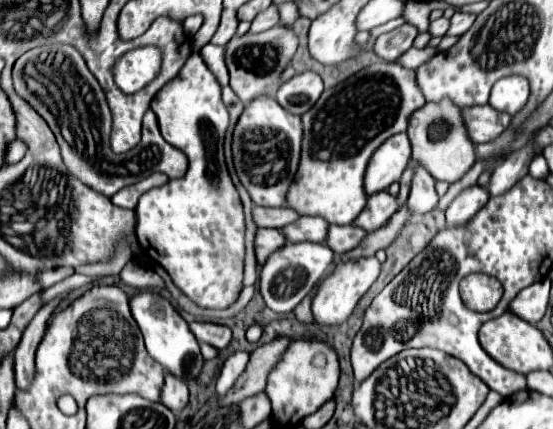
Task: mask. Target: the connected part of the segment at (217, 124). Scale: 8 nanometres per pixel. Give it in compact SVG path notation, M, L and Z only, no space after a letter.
M197 52L185 62L179 78L173 78L169 86L159 90L151 102L151 110L157 114L163 138L185 152L189 158L189 170L179 180L169 180L161 188L151 188L139 198L135 208L137 240L141 250L159 262L175 286L201 308L229 308L237 302L243 290L243 264L245 264L245 214L239 200L239 192L229 176L223 142L229 126L229 112L221 100L221 84L215 74L207 68Z

